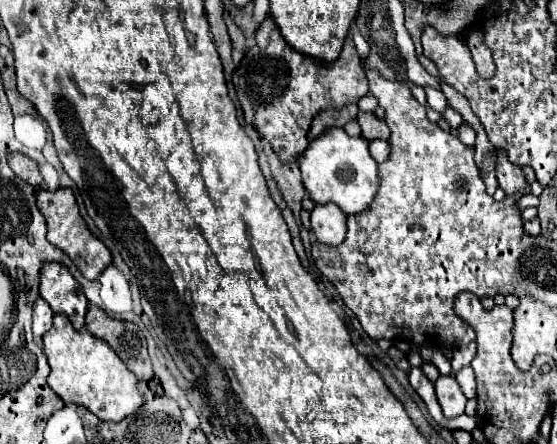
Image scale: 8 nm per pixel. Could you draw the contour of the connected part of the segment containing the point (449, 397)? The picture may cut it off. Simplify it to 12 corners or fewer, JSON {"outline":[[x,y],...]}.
{"outline":[[441,375],[435,391],[447,419],[465,411],[467,399],[453,375]]}

